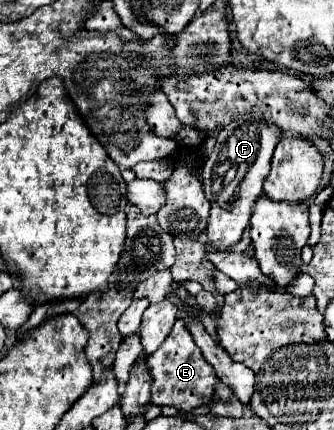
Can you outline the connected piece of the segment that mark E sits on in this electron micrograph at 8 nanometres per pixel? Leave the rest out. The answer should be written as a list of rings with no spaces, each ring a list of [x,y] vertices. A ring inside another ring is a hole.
[[[178,319],[168,335],[168,339],[160,345],[160,349],[156,349],[156,353],[152,353],[148,357],[148,367],[154,379],[152,385],[152,405],[172,405],[182,409],[184,413],[188,413],[194,407],[206,405],[212,399],[214,393],[214,385],[218,381],[218,377],[214,375],[214,369],[210,363],[204,361],[200,349],[196,347],[192,333],[188,331],[186,323],[182,319]]]

